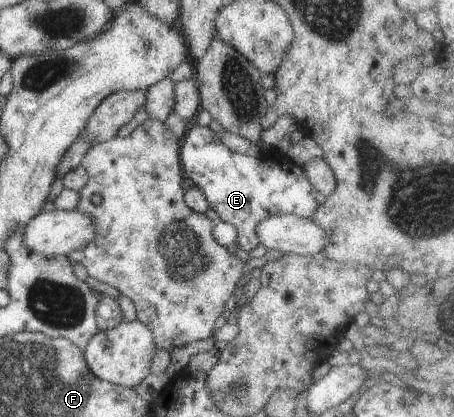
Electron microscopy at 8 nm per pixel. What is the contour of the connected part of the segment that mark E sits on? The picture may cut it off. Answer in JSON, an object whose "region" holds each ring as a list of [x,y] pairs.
{"region":[[[192,123],[184,136],[180,150],[182,168],[204,194],[207,206],[217,212],[224,222],[236,228],[237,246],[240,249],[248,253],[260,244],[256,226],[268,216],[292,213],[312,218],[319,205],[316,203],[317,191],[302,167],[289,159],[276,162],[264,160],[261,155],[249,156],[233,152],[222,143],[220,134],[209,126]]]}

